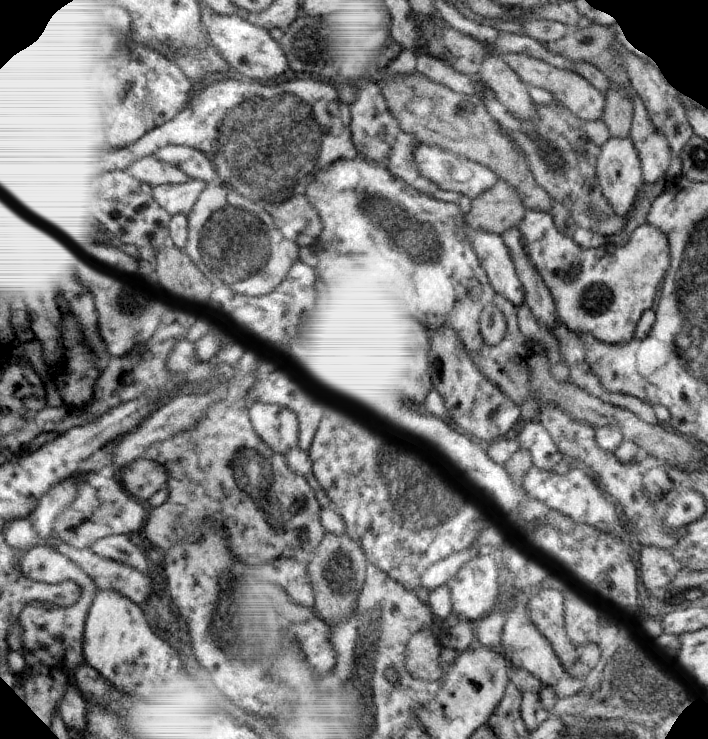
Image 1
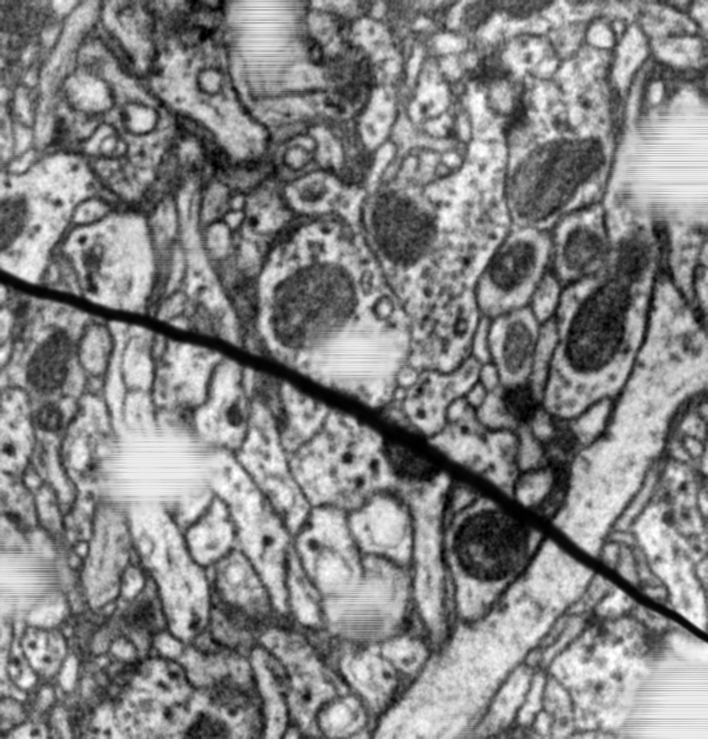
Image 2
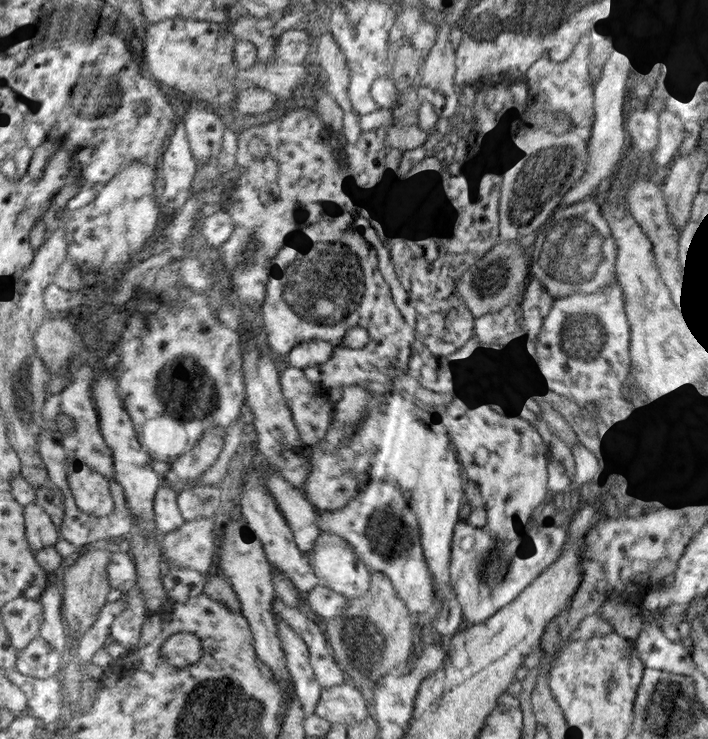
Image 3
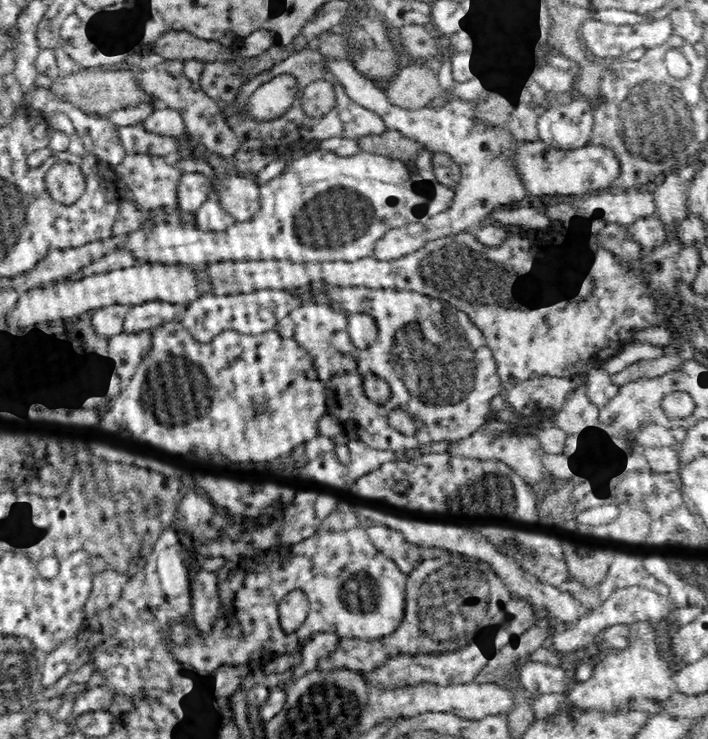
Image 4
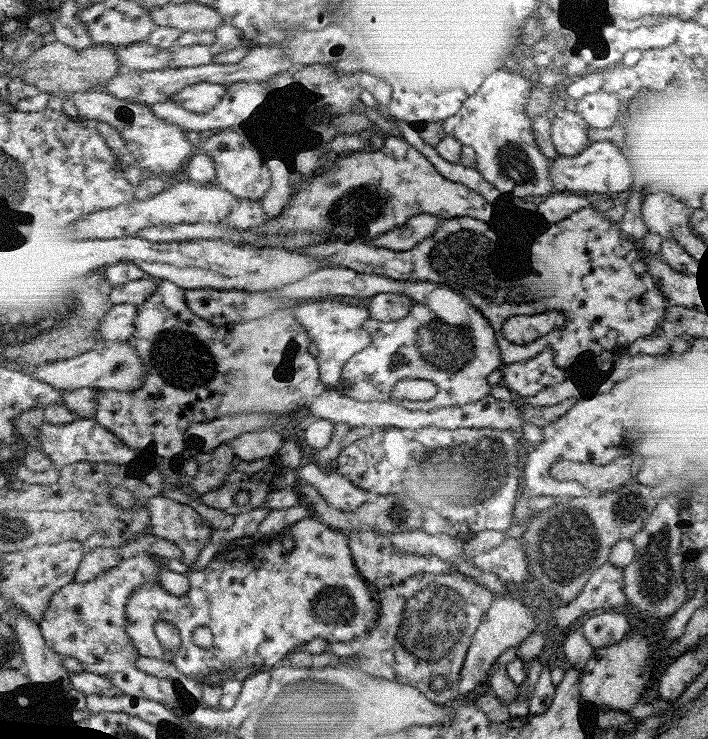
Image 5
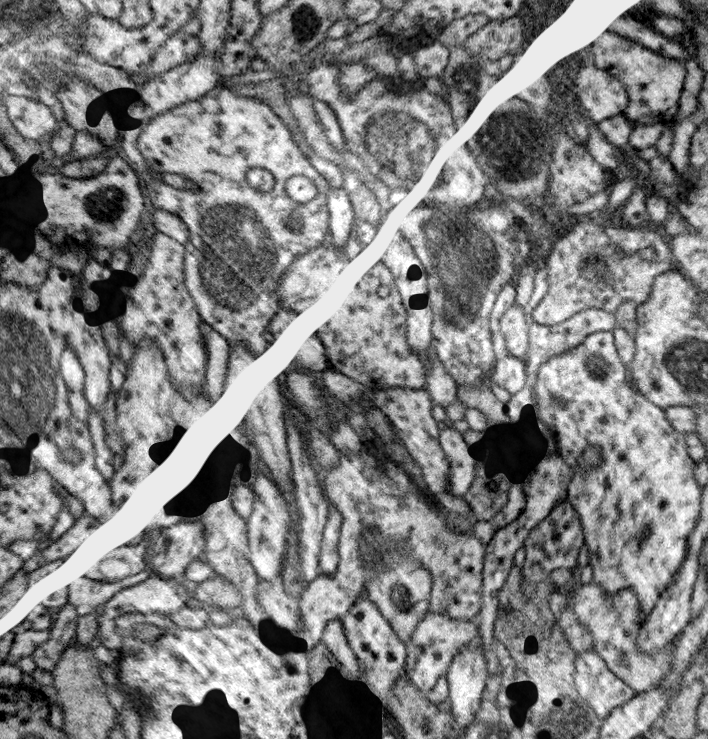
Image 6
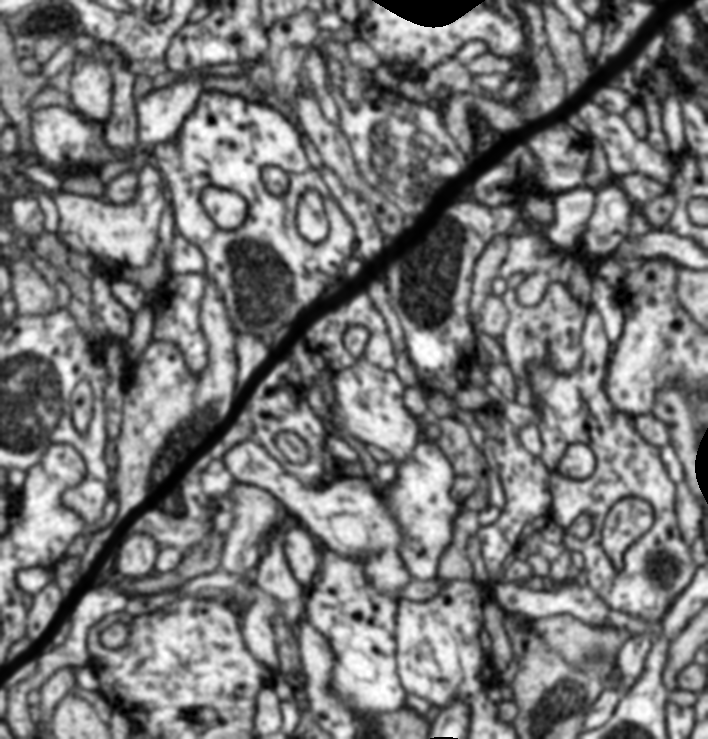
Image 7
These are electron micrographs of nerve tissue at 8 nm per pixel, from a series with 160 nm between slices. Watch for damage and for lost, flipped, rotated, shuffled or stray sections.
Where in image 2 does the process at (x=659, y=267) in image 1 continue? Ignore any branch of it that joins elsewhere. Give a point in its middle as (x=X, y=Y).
(x=116, y=264)

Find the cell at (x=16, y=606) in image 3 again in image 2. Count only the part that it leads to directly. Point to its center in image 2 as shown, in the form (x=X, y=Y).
(x=54, y=611)

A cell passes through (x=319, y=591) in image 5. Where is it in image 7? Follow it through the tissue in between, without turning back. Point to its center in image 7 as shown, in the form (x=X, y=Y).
(x=657, y=568)

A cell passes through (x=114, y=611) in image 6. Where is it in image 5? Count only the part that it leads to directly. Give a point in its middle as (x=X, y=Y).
(x=159, y=147)

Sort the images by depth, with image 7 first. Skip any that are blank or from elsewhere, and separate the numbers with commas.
7, 6, 5, 4, 3, 2, 1

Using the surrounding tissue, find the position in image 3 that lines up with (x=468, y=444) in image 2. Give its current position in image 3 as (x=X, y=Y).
(x=489, y=421)

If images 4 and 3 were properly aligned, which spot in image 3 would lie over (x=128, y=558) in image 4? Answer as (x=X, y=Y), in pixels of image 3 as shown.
(x=578, y=590)

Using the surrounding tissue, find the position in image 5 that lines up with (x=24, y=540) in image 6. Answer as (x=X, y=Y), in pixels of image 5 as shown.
(x=240, y=17)

